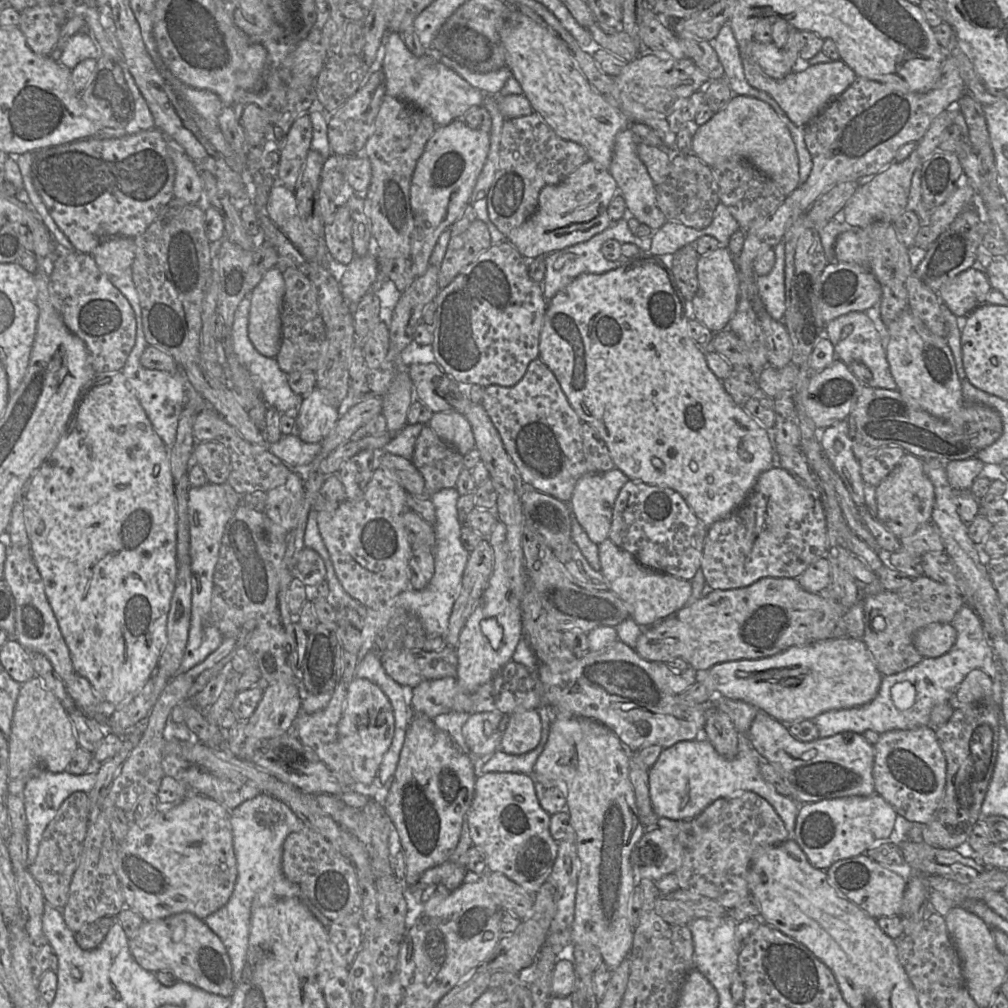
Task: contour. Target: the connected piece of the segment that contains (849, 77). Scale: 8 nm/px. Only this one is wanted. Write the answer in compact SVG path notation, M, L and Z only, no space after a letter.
M751 44L738 45L747 82L754 88L769 94L797 126L805 127L833 99L840 96L857 78L855 72L843 61L819 63L804 70L794 70L782 80L766 76L751 54Z

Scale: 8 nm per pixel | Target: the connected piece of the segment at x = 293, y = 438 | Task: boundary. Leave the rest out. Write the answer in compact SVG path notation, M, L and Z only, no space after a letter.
M291 433L289 435L283 435L276 443L268 444L268 449L289 467L306 468L319 453L321 443L306 443L296 433Z

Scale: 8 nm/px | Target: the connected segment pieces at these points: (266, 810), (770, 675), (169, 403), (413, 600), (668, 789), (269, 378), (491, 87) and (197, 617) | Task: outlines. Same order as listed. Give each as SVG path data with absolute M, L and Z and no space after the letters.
M265 793L246 800L231 812L234 852L238 878L228 902L204 919L206 925L220 938L232 965L235 987L241 982L248 965L248 941L253 908L269 905L283 898L300 898L311 913L328 930L331 921L303 897L300 887L288 880L282 870L283 844L287 836L306 825L283 801Z
M841 637L792 646L763 658L719 663L707 670L697 671L696 681L702 680L716 695L747 702L773 719L791 724L798 720L813 720L826 711L854 708L871 702L879 691L882 677L863 640Z
M129 268L121 275L112 276L109 277L109 279L112 285L128 300L136 320L135 343L121 372L145 411L154 431L160 437L164 445L166 445L167 448L170 448L175 442L178 420L185 406L186 388L189 387L188 380L181 369L178 369L178 371L175 372L166 372L148 369L142 366L140 358L147 346L147 342L142 329L141 308L137 290L132 278L132 270Z
M456 488L441 489L431 495L431 501L436 513L436 520L433 525L435 533L434 574L424 589L415 590L409 587L382 605L367 608L367 615L363 619L364 624L361 630L361 644L357 653L357 664L362 661L369 651L375 650L376 635L387 625L398 609L413 611L420 619L427 638L429 636L445 636L451 611L454 602L459 596L463 573L470 556L470 553L463 547L461 542L463 524L459 521L457 512L459 497L460 495Z
M738 732L739 753L733 759L719 755L708 740L682 740L665 748L649 769L649 793L657 816L671 820L691 820L717 799L728 799L751 791L766 799L785 826L786 812L794 811L789 797L783 796L769 784L760 771L763 761L752 747L747 735Z
M250 293L240 302L234 314L232 324L232 347L239 363L245 367L253 381L255 389L261 394L268 407L274 407L281 414L288 410L298 408L302 397L295 394L288 383L288 375L283 372L275 358L269 358L260 354L248 337L248 321L250 312Z
M434 51L434 54L442 64L457 73L471 86L481 90L485 94L490 94L493 96L500 95L500 92L508 78L513 77L512 72L508 67L503 67L499 70L488 73L475 73L460 66L455 61L444 55L441 55L437 51Z
M208 482L201 487L190 487L187 506L192 570L192 609L188 643L178 671L181 673L188 672L204 661L221 645L224 639L212 611L212 593L214 572L219 558L222 537L225 527L234 513L228 504L224 484L218 485Z

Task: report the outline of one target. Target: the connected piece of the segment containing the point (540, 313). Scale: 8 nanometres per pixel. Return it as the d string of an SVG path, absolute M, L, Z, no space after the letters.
M508 241L492 245L489 249L482 252L473 262L467 265L445 288L440 289L434 299L436 311L433 323L433 340L431 343L432 351L436 364L442 371L450 376L462 387L477 384L482 387L489 385L499 385L509 387L515 385L525 374L529 363L539 357L539 340L546 310L546 301L543 296L542 282L533 281L528 274L529 260L523 257L518 250Z

